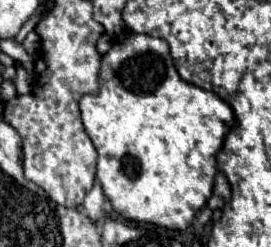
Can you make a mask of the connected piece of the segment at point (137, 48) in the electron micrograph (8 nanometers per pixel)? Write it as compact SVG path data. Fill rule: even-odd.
M128 32L122 40L114 42L102 56L98 82L100 92L82 96L80 112L86 134L98 150L96 178L112 208L128 220L150 222L170 230L188 228L212 196L218 172L216 154L224 144L228 126L234 122L230 104L214 92L182 80L168 52L168 44L150 34Z

